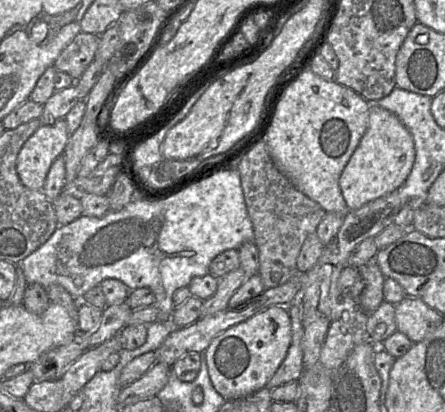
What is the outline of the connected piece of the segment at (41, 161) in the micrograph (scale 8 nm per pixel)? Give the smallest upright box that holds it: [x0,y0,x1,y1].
[16,119,69,190]

